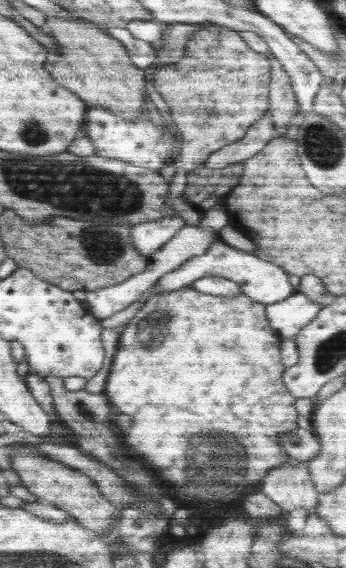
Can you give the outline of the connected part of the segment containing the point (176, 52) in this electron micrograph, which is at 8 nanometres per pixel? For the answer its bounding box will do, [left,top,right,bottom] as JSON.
[157,21,212,65]

